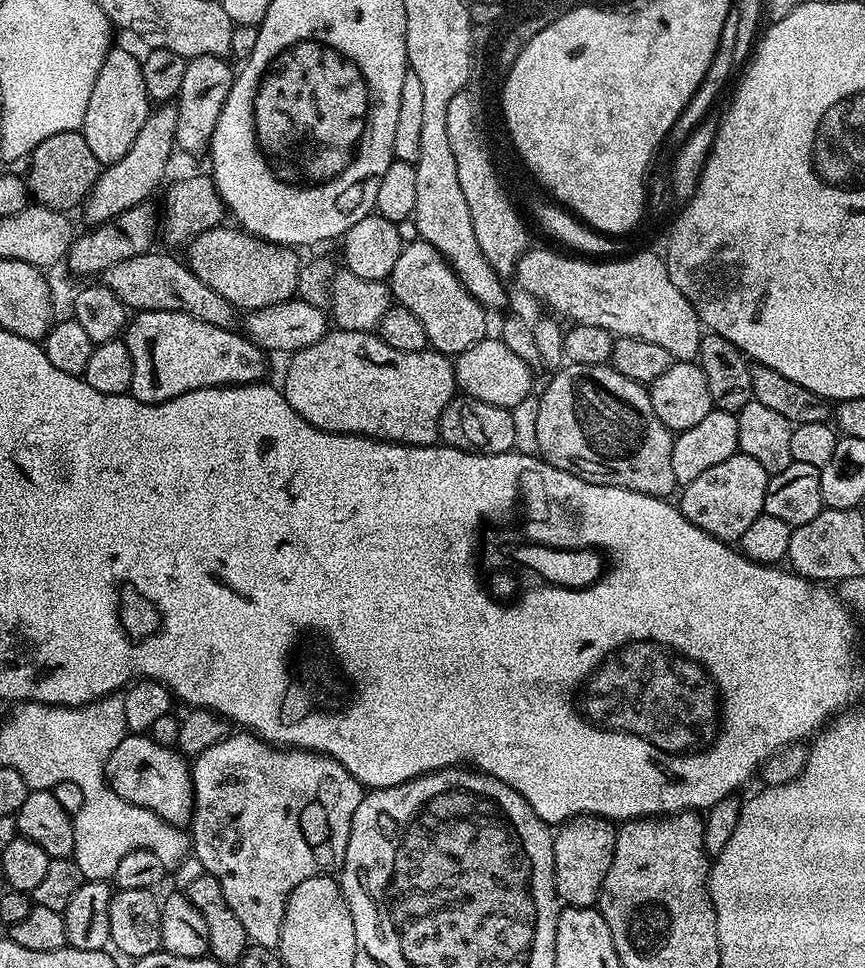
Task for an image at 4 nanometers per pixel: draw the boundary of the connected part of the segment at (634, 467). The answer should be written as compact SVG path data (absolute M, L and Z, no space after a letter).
M565 363L553 376L556 377L538 396L539 455L547 464L575 472L595 484L618 486L638 494L668 498L672 491L677 491L674 466L670 462L674 436L660 421L658 414L654 414L645 385L618 374L618 370L608 364Z

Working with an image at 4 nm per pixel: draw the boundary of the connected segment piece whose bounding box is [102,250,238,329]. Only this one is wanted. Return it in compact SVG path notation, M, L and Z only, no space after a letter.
M159 250L147 252L138 258L126 258L126 262L111 264L102 273L102 280L110 290L114 290L114 294L118 294L118 298L129 310L185 312L198 318L198 322L210 322L210 326L230 329L237 327L238 309L234 305L226 302L218 290L210 290L210 286L195 276L183 259L175 260Z

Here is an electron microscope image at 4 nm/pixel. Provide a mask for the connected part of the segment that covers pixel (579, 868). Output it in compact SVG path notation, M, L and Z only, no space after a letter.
M577 816L555 833L552 845L556 895L567 907L590 908L599 901L600 887L614 858L616 834L613 821L603 820L601 816Z

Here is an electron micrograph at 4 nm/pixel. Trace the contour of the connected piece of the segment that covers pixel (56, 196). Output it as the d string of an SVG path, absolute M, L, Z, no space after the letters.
M83 131L54 134L46 138L46 142L38 142L31 156L27 157L27 164L26 183L31 199L43 208L53 208L55 212L65 214L71 213L71 208L79 209L83 205L102 171Z

